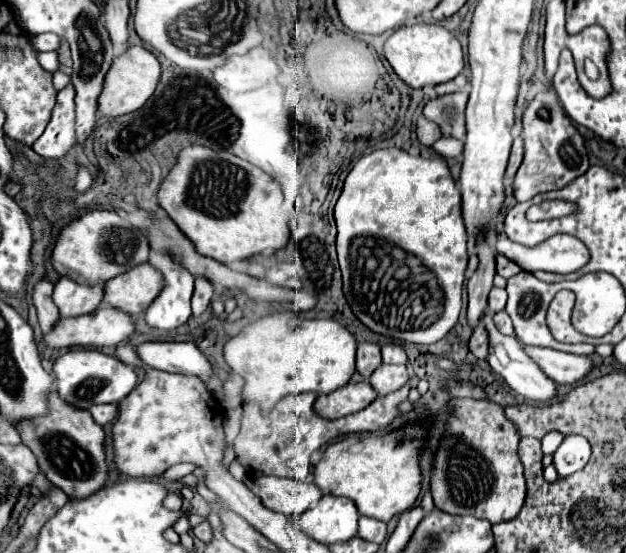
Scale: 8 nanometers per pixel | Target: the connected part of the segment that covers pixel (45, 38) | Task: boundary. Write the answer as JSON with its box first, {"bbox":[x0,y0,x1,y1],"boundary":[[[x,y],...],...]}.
{"bbox":[34,34,60,50],"boundary":[[[38,34],[34,38],[34,44],[38,50],[58,50],[60,48],[60,38],[54,34]]]}

